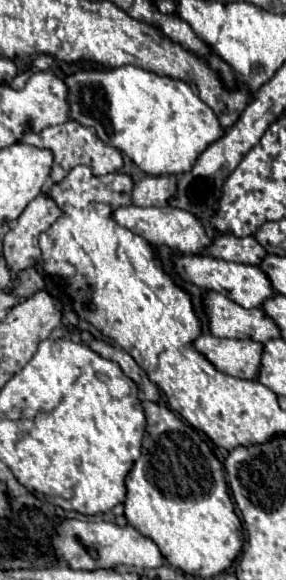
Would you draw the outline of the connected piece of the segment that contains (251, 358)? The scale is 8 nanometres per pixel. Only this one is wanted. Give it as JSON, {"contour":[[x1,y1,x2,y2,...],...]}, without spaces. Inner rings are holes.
{"contour":[[204,333,194,345,214,363,216,369,238,379,258,379,264,349,262,343,250,339,220,339]]}

